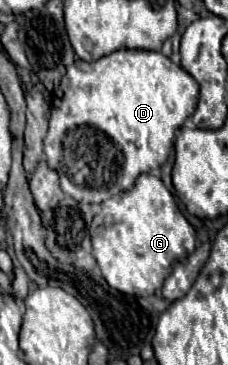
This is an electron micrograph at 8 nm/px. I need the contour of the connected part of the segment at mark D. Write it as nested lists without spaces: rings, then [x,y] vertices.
[[[118,49],[90,63],[76,59],[62,77],[52,101],[50,129],[44,139],[46,163],[60,175],[60,187],[66,195],[80,203],[102,203],[128,191],[140,173],[148,173],[166,163],[176,131],[194,113],[196,103],[196,79],[160,51]]]

